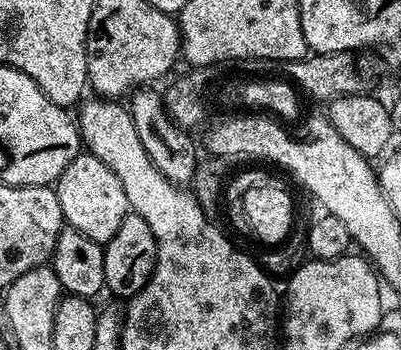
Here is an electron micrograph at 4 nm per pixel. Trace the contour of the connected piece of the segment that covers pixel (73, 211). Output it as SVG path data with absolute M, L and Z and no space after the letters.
M88 152L79 153L78 157L64 168L56 183L60 208L66 226L75 226L84 236L105 244L116 236L116 228L128 212L124 188L116 180L116 172L108 168L96 156Z

